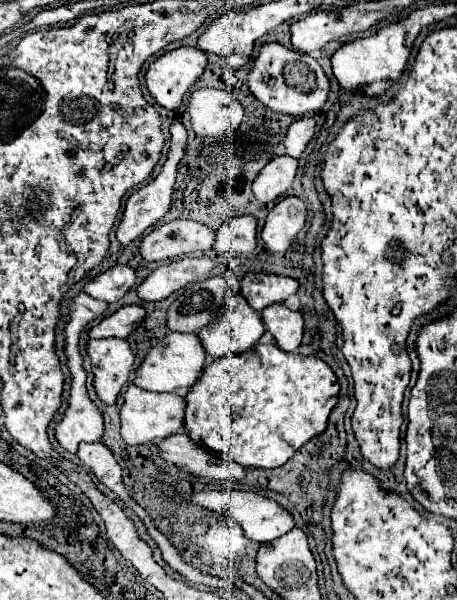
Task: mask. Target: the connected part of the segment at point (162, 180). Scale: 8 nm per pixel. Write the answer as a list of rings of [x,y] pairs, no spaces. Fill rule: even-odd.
[[[173,123],[169,127],[169,135],[171,135],[171,147],[169,147],[167,161],[165,161],[161,173],[155,177],[155,181],[149,181],[147,187],[141,187],[141,189],[133,191],[129,195],[129,199],[127,199],[121,223],[117,227],[117,239],[121,241],[121,245],[129,245],[133,239],[141,237],[145,233],[145,229],[153,227],[169,211],[169,207],[171,207],[171,193],[173,193],[175,173],[177,173],[177,165],[179,165],[179,161],[183,157],[183,149],[185,149],[185,143],[187,143],[187,131],[185,131],[183,123]]]

